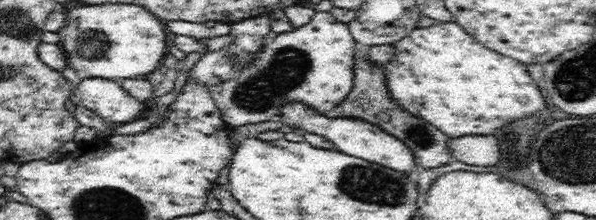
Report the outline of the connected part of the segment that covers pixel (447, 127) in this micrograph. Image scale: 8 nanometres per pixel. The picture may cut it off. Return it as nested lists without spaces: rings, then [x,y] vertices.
[[[455,21],[430,27],[415,27],[405,38],[394,42],[395,56],[383,67],[392,99],[409,114],[425,118],[449,139],[466,135],[493,135],[493,130],[545,108],[526,64],[483,46]]]

